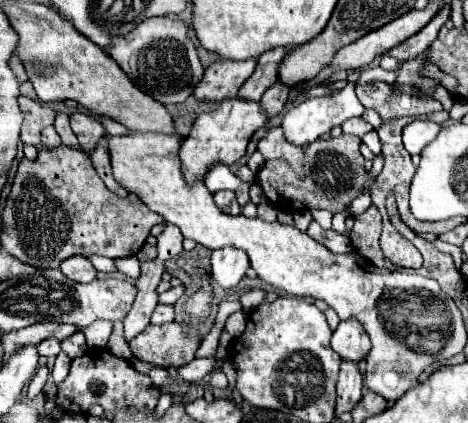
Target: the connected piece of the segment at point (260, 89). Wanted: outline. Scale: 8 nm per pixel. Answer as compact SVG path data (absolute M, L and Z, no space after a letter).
M278 47L272 49L264 55L260 55L256 71L250 75L250 79L244 83L244 87L240 87L238 97L246 99L246 101L258 101L262 97L262 93L278 81L278 63L280 59L286 55L288 47Z

